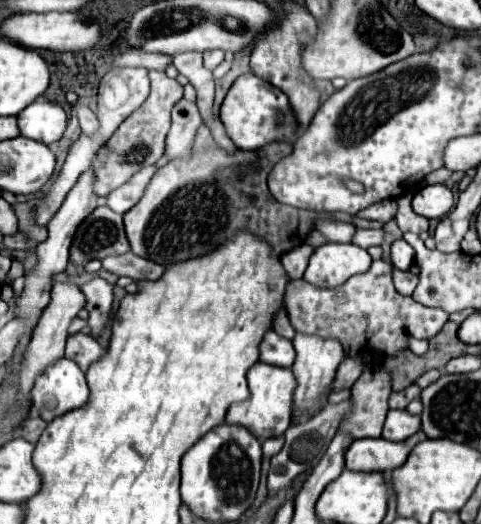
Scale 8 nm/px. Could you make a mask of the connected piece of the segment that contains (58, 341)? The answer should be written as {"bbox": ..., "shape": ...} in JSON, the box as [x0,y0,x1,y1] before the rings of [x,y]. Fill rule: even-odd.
{"bbox":[21,282,83,392],"shape":[[[69,282],[53,284],[53,302],[49,304],[49,310],[45,310],[45,314],[41,316],[41,322],[33,332],[33,342],[29,344],[29,354],[25,354],[25,370],[21,370],[21,392],[31,392],[33,378],[37,378],[37,374],[41,374],[45,366],[51,366],[57,358],[63,358],[67,342],[67,326],[81,308],[83,308],[83,298],[81,290],[75,284]]]}

